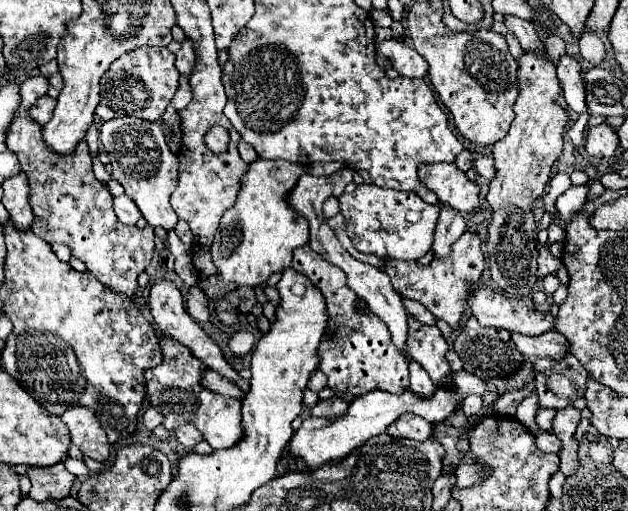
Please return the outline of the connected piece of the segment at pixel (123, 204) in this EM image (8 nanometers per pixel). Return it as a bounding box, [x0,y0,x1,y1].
[113,194,141,224]

